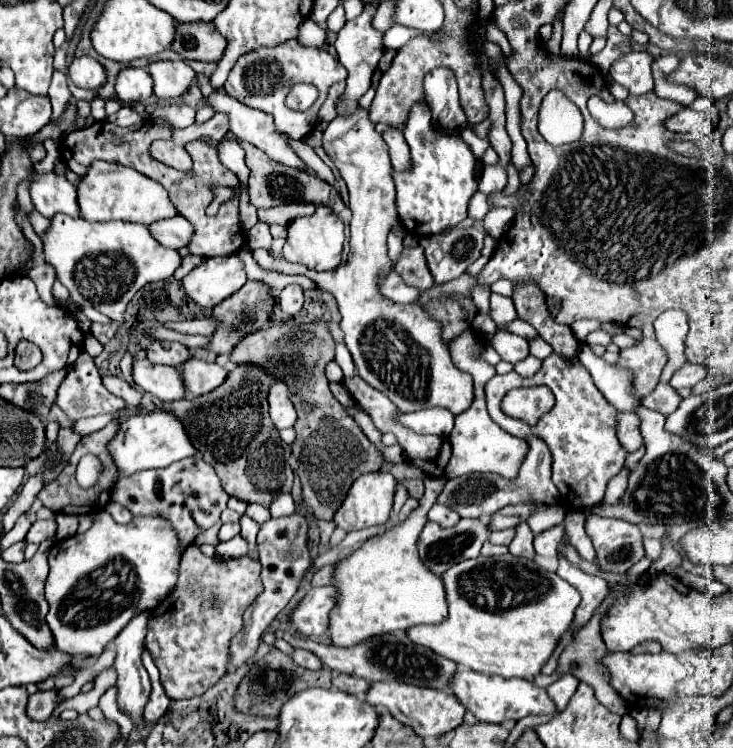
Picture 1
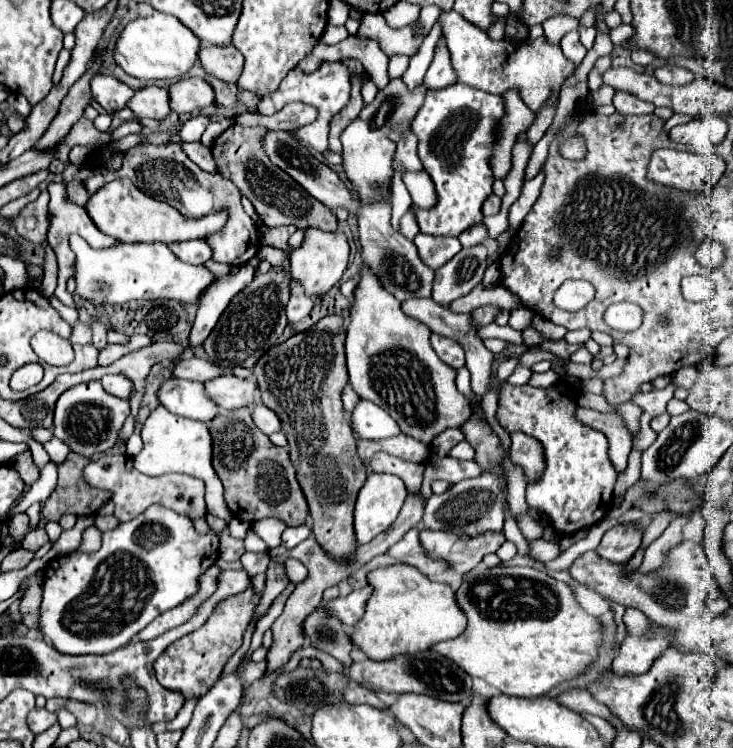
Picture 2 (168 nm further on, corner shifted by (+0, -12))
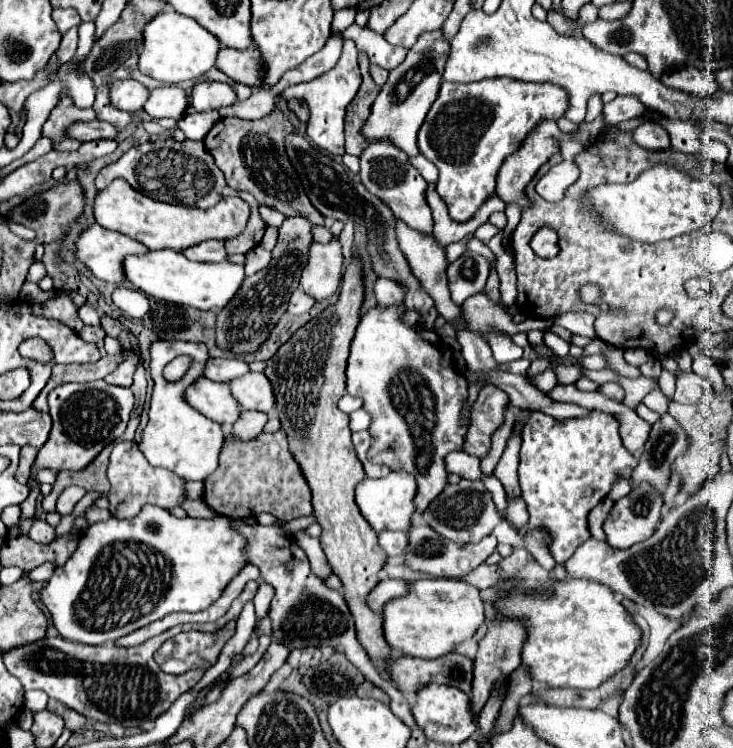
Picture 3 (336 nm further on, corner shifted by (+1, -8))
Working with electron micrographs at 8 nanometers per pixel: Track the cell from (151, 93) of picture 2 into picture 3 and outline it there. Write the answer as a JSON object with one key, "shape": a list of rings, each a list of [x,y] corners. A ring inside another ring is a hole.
{"shape":[[[162,86],[154,88],[144,104],[144,112],[154,120],[158,118],[174,118],[178,120],[188,108],[188,96],[178,86]]]}

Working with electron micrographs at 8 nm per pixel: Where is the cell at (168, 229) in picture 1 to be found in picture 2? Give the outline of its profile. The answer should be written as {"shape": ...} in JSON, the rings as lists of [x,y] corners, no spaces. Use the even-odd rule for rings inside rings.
{"shape":[[[205,240],[177,242],[177,244],[169,244],[169,248],[173,250],[173,254],[179,260],[183,260],[187,264],[205,264],[213,256],[213,250],[209,248],[209,244]]]}

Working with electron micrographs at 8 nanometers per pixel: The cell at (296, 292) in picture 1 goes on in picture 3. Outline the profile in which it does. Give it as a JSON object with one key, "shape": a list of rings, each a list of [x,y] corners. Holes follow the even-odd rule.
{"shape":[[[300,288],[292,294],[290,302],[288,302],[288,314],[306,314],[316,300],[312,300],[306,292],[300,292]]]}

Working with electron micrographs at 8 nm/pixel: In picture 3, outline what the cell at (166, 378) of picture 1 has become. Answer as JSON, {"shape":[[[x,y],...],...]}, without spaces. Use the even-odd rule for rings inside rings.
{"shape":[[[200,376],[184,390],[184,400],[194,410],[202,412],[206,418],[216,420],[222,426],[234,424],[240,416],[240,408],[228,390],[228,384],[218,384],[204,376]]]}

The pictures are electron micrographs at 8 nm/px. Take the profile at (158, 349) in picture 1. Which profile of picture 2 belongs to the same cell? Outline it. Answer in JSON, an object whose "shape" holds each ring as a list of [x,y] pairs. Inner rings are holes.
{"shape":[[[197,356],[183,358],[173,368],[173,376],[195,380],[195,382],[207,382],[207,380],[213,380],[213,378],[217,378],[221,374],[225,374],[221,366],[217,366],[217,364],[209,362],[209,360],[197,358]]]}

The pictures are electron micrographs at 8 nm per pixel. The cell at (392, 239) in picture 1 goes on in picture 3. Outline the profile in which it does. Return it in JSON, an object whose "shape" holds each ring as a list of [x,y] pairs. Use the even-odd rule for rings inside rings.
{"shape":[[[418,154],[418,156],[414,156],[414,158],[408,158],[408,160],[410,160],[410,164],[414,164],[416,170],[424,176],[424,180],[428,180],[428,182],[436,182],[436,178],[438,178],[438,170],[436,170],[436,166],[434,166],[430,160],[426,160],[422,154]]]}

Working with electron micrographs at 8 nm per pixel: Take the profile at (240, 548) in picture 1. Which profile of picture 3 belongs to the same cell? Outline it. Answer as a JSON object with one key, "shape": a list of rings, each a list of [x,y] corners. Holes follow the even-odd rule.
{"shape":[[[254,580],[248,582],[242,594],[232,602],[228,612],[216,622],[180,624],[166,630],[160,636],[146,640],[140,646],[132,646],[132,648],[122,648],[116,644],[84,646],[84,644],[68,642],[64,638],[42,638],[32,644],[22,644],[18,648],[2,652],[4,666],[12,676],[16,676],[24,684],[26,690],[44,690],[50,698],[64,702],[66,706],[84,714],[86,718],[96,718],[102,722],[108,720],[122,726],[142,726],[144,714],[146,714],[146,720],[156,720],[176,702],[180,694],[190,690],[204,674],[204,672],[186,672],[180,676],[164,674],[152,658],[156,648],[164,644],[168,638],[184,630],[214,632],[222,628],[228,620],[238,618],[242,606],[254,598],[256,588],[258,588],[258,582]],[[144,680],[146,680],[146,686],[144,686]]]}

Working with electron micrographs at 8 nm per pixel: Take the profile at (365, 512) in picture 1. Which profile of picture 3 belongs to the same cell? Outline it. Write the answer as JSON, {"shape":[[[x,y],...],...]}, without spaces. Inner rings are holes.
{"shape":[[[390,472],[386,478],[364,478],[356,486],[356,504],[372,526],[374,532],[382,530],[408,530],[414,514],[414,498],[416,494],[416,480],[408,472]]]}

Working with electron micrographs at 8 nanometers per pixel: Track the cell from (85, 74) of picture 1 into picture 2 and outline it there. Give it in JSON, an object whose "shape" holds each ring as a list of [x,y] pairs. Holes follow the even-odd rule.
{"shape":[[[97,74],[93,80],[91,80],[91,92],[93,92],[93,98],[109,112],[117,112],[121,108],[127,106],[127,102],[133,98],[133,88],[119,82],[117,78],[113,76],[105,76],[105,74]]]}

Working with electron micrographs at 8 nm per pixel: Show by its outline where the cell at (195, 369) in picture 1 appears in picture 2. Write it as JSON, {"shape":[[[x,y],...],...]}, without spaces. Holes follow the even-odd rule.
{"shape":[[[219,376],[205,384],[207,394],[217,400],[221,410],[237,410],[243,406],[255,406],[261,402],[257,394],[257,380],[237,378],[237,376]]]}

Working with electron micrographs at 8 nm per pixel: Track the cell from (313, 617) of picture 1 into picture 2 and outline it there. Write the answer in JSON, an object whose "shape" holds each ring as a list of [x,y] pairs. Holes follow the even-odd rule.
{"shape":[[[367,586],[367,588],[361,588],[361,590],[353,590],[349,596],[335,598],[327,606],[327,610],[329,610],[329,614],[339,618],[349,628],[355,628],[357,622],[361,620],[361,616],[365,614],[365,604],[367,604],[371,594],[373,594],[373,586]]]}

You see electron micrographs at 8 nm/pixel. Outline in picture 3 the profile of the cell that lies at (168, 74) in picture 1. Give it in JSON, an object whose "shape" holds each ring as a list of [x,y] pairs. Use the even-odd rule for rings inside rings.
{"shape":[[[198,82],[190,92],[190,106],[196,112],[218,110],[236,102],[236,94],[228,84],[222,82]]]}

